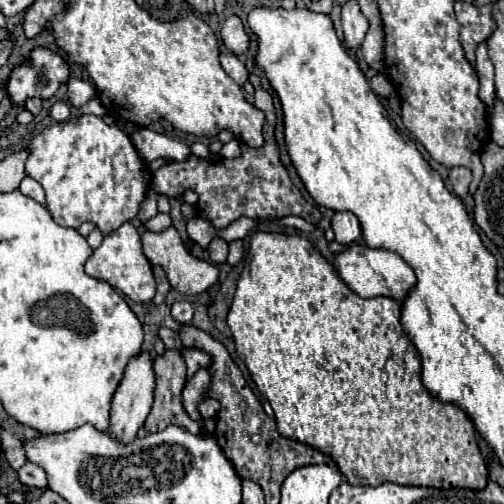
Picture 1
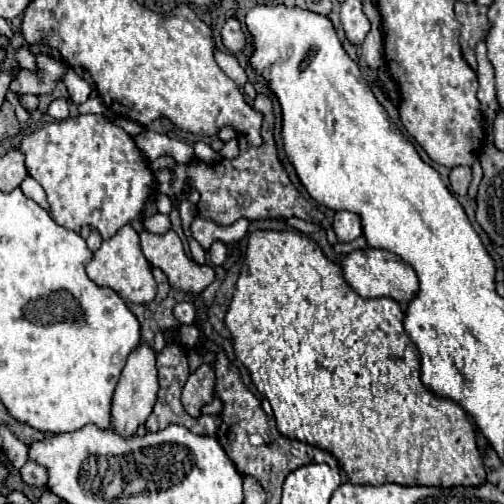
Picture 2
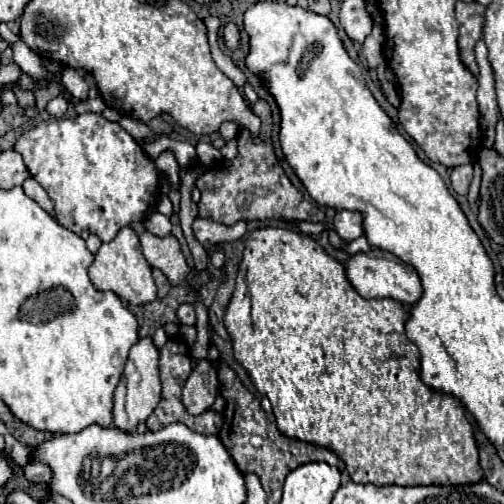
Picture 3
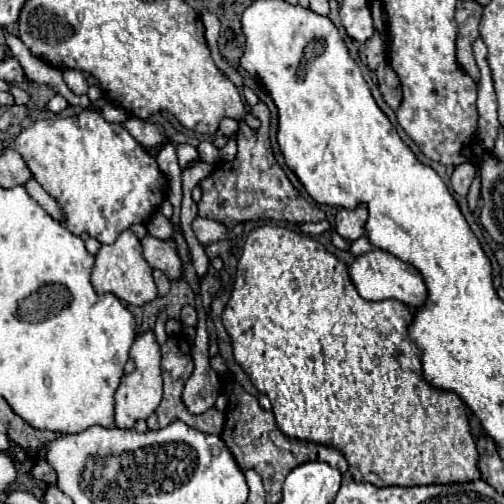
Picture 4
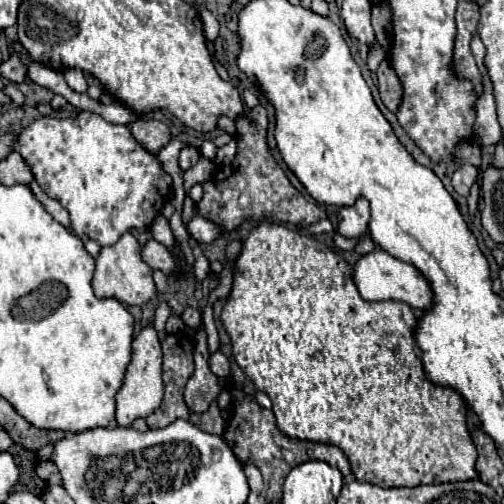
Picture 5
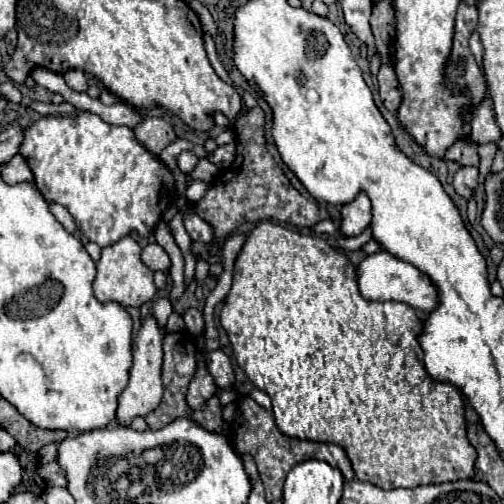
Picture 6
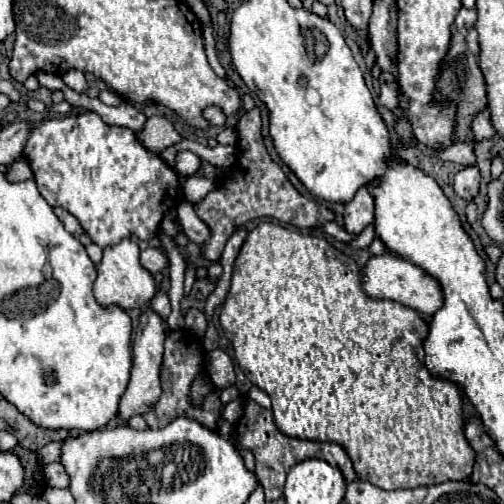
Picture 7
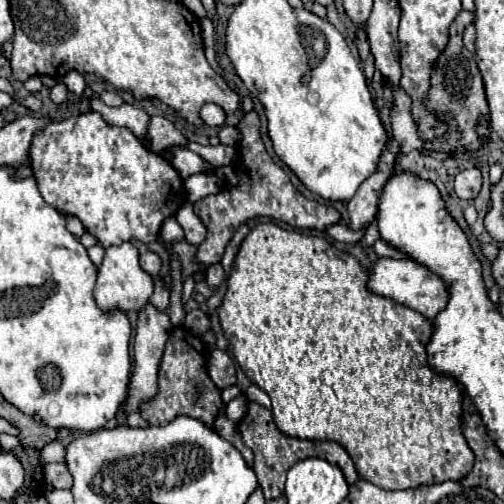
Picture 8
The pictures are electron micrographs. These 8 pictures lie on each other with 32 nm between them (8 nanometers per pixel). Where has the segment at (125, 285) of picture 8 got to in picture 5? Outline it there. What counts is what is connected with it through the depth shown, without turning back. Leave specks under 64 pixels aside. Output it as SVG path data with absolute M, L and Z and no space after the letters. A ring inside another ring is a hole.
M126 232L116 244L104 246L100 256L96 258L96 272L92 278L92 288L98 298L114 298L124 306L142 306L156 294L156 286L152 280L152 268L140 256L138 240Z

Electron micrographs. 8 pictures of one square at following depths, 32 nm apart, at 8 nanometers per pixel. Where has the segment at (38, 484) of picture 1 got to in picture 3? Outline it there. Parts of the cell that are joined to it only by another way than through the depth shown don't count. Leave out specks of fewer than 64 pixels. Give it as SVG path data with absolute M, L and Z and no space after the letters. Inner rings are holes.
M30 462L24 468L24 474L30 482L46 482L48 484L48 480L52 480L52 470L46 464L40 464L40 462Z

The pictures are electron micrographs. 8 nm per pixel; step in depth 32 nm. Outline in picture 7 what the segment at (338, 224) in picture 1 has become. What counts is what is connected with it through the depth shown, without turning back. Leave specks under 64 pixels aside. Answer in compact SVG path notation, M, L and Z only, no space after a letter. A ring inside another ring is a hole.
M374 178L370 184L362 186L356 196L346 204L344 210L344 228L348 232L362 232L368 224L374 222L374 196L370 194L370 186L380 184L378 178Z

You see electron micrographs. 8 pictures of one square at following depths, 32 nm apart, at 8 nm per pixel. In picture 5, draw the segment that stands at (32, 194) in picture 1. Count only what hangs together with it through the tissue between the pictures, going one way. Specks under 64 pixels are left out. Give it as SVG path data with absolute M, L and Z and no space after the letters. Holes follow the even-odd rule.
M32 182L32 184L30 184L30 188L32 188L32 192L36 194L36 198L46 206L46 210L48 210L48 212L50 212L50 214L52 214L52 216L54 216L54 218L64 226L64 228L68 228L68 230L70 230L72 226L70 226L70 216L68 216L68 212L66 212L66 210L64 210L56 200L48 198L48 196L40 190L40 186L38 186L36 182Z

